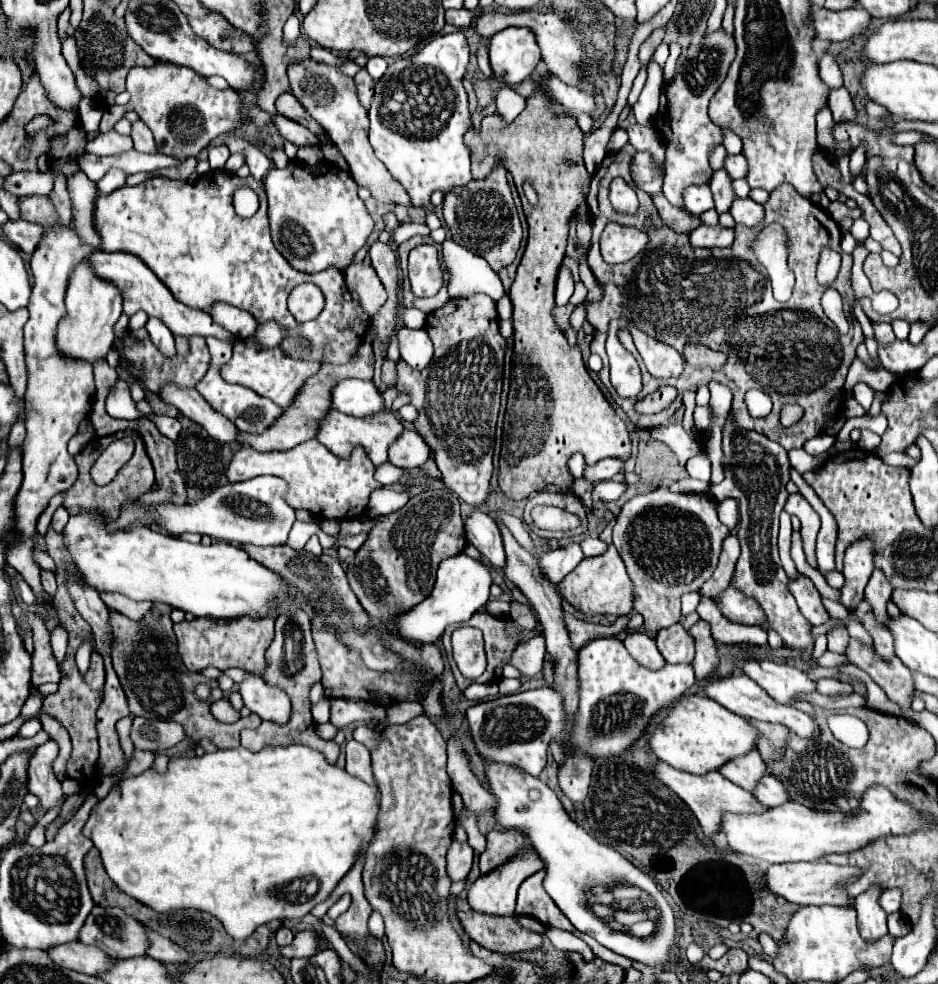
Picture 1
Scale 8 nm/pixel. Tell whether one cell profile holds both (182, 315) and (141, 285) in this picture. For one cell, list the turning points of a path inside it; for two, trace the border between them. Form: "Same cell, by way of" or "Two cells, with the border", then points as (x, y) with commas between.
Same cell, by way of (163, 297)

